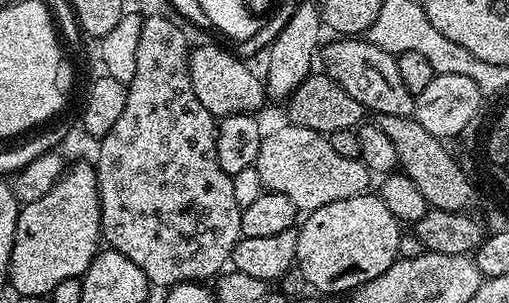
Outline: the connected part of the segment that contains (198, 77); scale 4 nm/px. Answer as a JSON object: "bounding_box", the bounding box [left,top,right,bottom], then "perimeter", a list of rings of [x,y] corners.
{"bounding_box":[188,43,266,117],"perimeter":[[[216,43],[193,46],[188,52],[188,68],[194,94],[213,117],[251,115],[259,112],[259,107],[266,103],[263,78],[259,74],[255,75],[238,56],[231,55],[226,48]]]}

